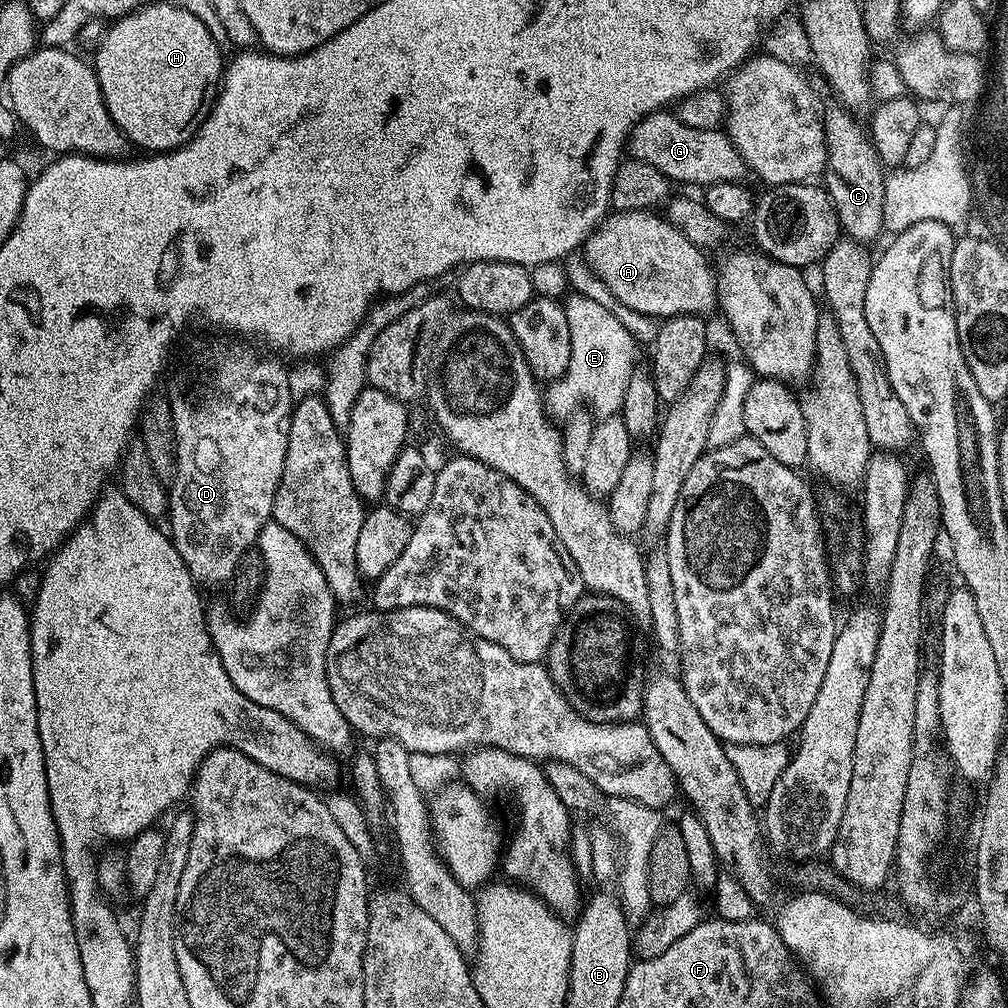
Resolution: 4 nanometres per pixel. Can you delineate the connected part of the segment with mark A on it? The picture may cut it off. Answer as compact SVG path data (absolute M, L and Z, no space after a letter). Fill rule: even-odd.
M613 211L611 215L605 219L604 223L584 241L582 245L583 259L587 260L588 267L598 277L602 278L602 282L606 282L606 290L610 290L610 294L614 294L617 304L622 306L630 306L632 312L637 312L643 316L653 318L667 318L669 316L698 316L703 317L704 312L708 312L711 308L715 309L718 304L718 293L716 291L717 273L708 265L705 249L694 246L694 242L690 242L690 238L686 238L686 234L679 232L674 225L669 222L663 215L657 214L655 211L647 212L618 212Z

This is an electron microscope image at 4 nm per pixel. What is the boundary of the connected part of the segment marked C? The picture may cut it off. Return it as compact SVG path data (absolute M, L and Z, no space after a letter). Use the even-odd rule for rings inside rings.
M835 106L823 113L824 133L828 147L828 166L822 177L823 187L832 200L836 217L840 219L840 226L845 237L869 242L882 236L884 223L882 222L882 194L884 193L885 169L882 167L878 154L872 145L872 137L868 135L865 125L856 121L857 117L843 106Z

